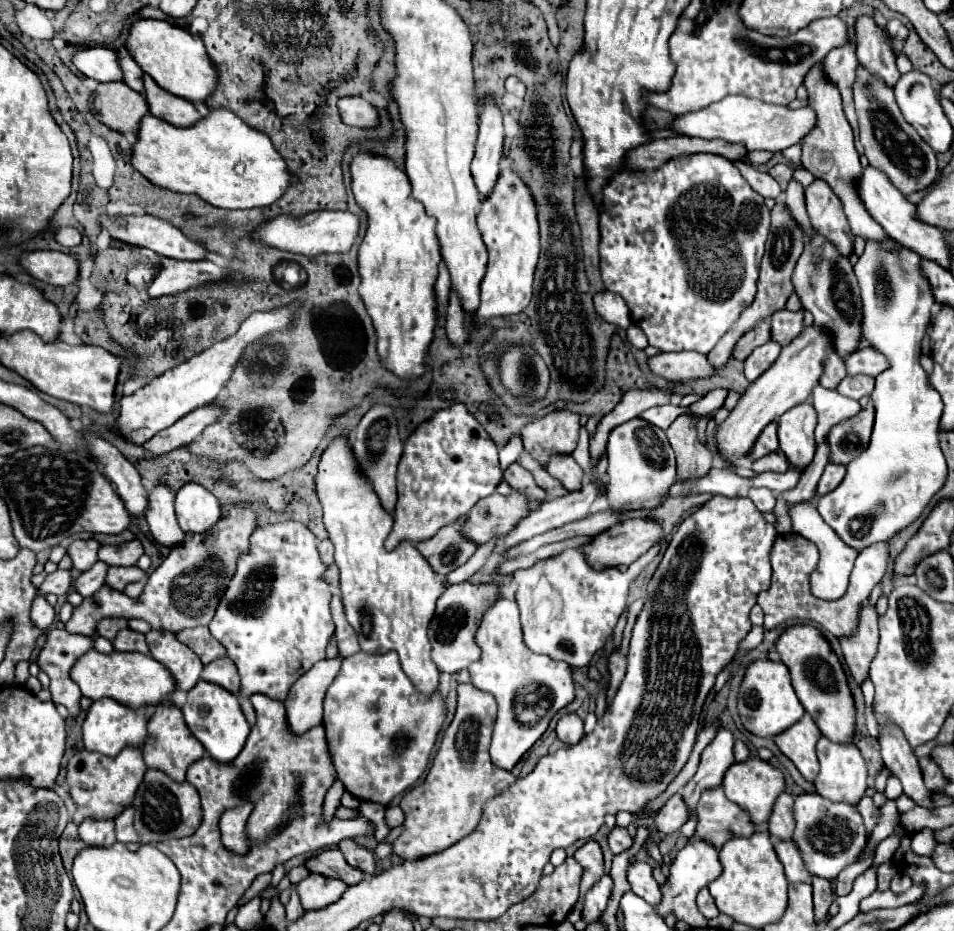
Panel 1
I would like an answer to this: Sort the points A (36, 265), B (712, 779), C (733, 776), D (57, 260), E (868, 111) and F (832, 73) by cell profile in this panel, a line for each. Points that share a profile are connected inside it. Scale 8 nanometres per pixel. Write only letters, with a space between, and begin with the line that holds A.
A D
B
C
E
F

